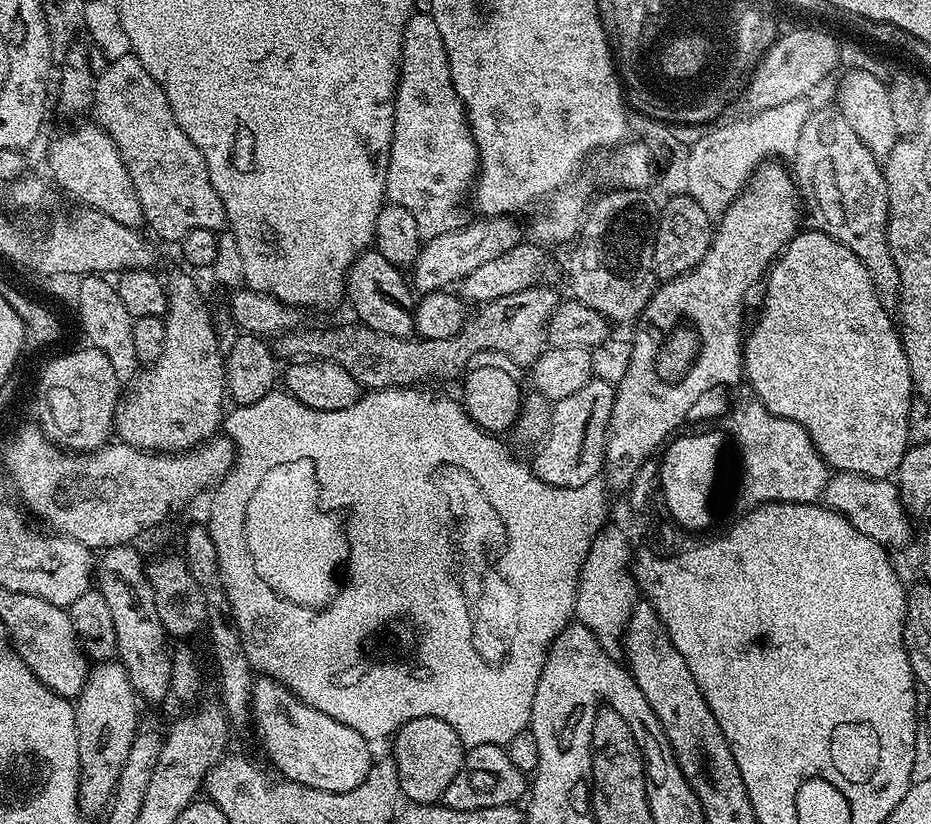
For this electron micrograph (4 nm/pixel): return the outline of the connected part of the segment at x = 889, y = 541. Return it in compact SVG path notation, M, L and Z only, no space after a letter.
M836 472L829 475L822 500L827 507L844 515L855 528L862 530L866 538L874 538L874 542L889 549L902 548L913 539L913 521L904 511L904 503L900 500L897 485L891 479L879 480L873 476L859 476L853 472Z

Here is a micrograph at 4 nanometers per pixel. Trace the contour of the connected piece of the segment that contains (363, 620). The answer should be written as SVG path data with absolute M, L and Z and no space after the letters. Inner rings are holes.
M409 386L409 387L406 387L406 388L377 388L377 389L375 389L375 390L368 390L368 391L365 391L365 392L364 392L364 393L363 393L363 395L361 395L361 397L360 397L360 400L359 400L359 401L358 401L358 402L354 402L354 406L346 406L346 410L314 410L314 409L313 409L313 408L311 408L311 407L310 407L310 406L306 406L306 405L305 405L305 404L303 404L303 402L301 402L301 400L300 400L300 399L298 399L298 398L297 398L297 397L296 397L296 396L291 396L291 395L290 395L290 394L289 394L289 392L287 392L287 390L274 390L274 391L272 391L272 392L271 392L271 393L270 393L270 394L266 394L266 398L258 398L258 402L254 402L254 403L253 403L253 404L241 404L241 405L239 405L239 406L236 406L236 407L233 407L233 408L232 408L232 409L231 409L231 410L232 410L232 411L233 411L233 412L231 412L231 411L229 411L229 412L228 412L228 413L227 413L227 415L225 415L225 417L224 417L224 419L223 419L223 421L222 421L222 432L223 432L223 435L225 435L225 436L227 436L227 437L228 437L228 439L229 439L229 440L231 440L231 441L232 441L232 445L233 445L233 446L234 446L234 447L235 447L235 448L236 448L236 454L237 454L237 457L240 457L240 458L243 458L243 460L244 460L244 456L248 456L248 457L246 457L246 458L245 458L245 460L244 460L244 464L243 464L243 460L242 460L242 462L240 462L240 463L237 463L237 464L236 464L236 465L235 465L235 468L234 468L234 470L233 470L233 471L231 471L231 472L228 472L228 473L227 473L227 474L226 474L226 475L225 475L225 476L224 476L224 479L223 479L223 481L222 481L222 482L221 482L221 483L219 483L219 484L217 484L217 485L215 485L215 488L214 488L214 491L213 491L213 492L212 492L212 493L211 493L211 496L212 496L212 495L213 495L213 496L212 496L212 505L210 505L210 506L209 506L209 508L208 508L208 520L206 520L206 527L207 527L207 529L208 529L208 532L209 532L209 534L210 534L210 538L212 538L212 539L213 539L213 542L214 542L214 546L216 546L216 547L217 547L217 561L218 561L218 563L219 563L219 564L220 564L220 570L221 570L221 578L222 578L222 579L223 579L223 580L224 580L224 588L225 588L225 590L226 590L226 592L227 592L227 594L228 594L228 598L229 598L229 604L230 604L230 606L231 606L231 607L232 607L232 623L233 623L233 624L235 624L235 625L236 625L236 628L237 628L237 630L238 630L238 631L239 631L239 632L240 632L240 639L241 639L241 640L242 640L242 641L243 641L243 646L244 646L244 652L245 652L245 656L246 656L246 658L247 658L247 659L248 659L248 660L249 660L249 662L250 662L250 664L251 664L251 667L252 667L252 668L253 668L253 669L255 669L255 671L256 671L256 672L257 672L257 673L259 673L259 672L258 672L258 671L260 671L260 673L259 673L259 675L260 675L260 676L261 676L261 677L264 677L264 678L267 678L267 679L270 679L270 680L278 680L278 681L280 681L280 683L281 683L281 684L285 684L285 685L286 685L286 687L287 687L287 688L289 688L289 689L290 689L290 690L291 690L291 691L292 691L292 693L293 693L293 694L294 694L294 695L295 695L295 696L297 696L297 697L298 697L298 698L299 698L299 699L300 699L300 701L302 701L302 702L303 702L303 704L309 704L309 706L311 706L311 707L312 707L312 708L313 708L313 709L314 709L314 710L322 710L322 714L330 714L330 718L334 718L334 719L335 719L335 720L337 720L337 721L338 721L338 722L342 722L342 723L343 723L343 724L345 724L345 725L346 725L346 726L350 726L350 730L358 730L358 734L362 734L362 735L363 735L363 736L364 736L364 739L365 739L365 740L367 740L367 741L369 741L369 742L372 742L372 741L375 741L375 740L374 740L374 738L375 738L375 736L388 736L388 737L391 737L391 736L392 736L392 735L393 735L393 734L395 734L395 733L396 733L396 732L397 732L397 730L399 730L399 729L400 729L400 728L401 728L401 726L403 726L403 724L405 724L405 723L406 723L406 722L410 722L410 721L411 721L411 720L413 720L413 719L414 719L414 718L426 718L426 717L427 717L427 716L433 716L433 717L434 717L434 718L442 718L442 722L446 722L446 723L447 723L447 724L449 724L449 725L450 725L450 726L454 726L454 730L455 730L455 731L456 731L456 733L457 733L457 734L458 734L458 738L459 738L459 739L460 739L460 740L461 740L461 741L462 741L462 743L463 743L463 744L465 744L465 746L467 746L467 747L468 747L468 748L474 748L474 747L478 747L478 746L482 746L482 745L483 745L483 744L498 744L498 745L501 745L501 746L507 746L507 744L509 744L509 743L510 743L510 741L511 741L511 740L512 740L512 739L513 739L513 738L514 738L514 736L515 736L515 735L516 735L516 734L518 734L518 733L519 733L519 732L520 732L520 731L522 731L522 730L524 730L524 729L527 729L527 728L528 728L528 727L529 727L529 725L531 725L531 722L532 722L532 703L533 703L533 702L534 702L534 694L535 694L535 693L536 693L536 691L537 691L537 690L538 690L538 678L539 678L539 677L540 677L540 675L541 675L541 674L542 674L542 670L543 670L543 669L544 669L544 663L545 663L545 662L546 662L546 658L547 658L547 657L548 657L548 647L550 647L550 646L551 646L551 644L552 644L552 640L553 640L553 638L554 638L554 637L555 637L555 636L556 636L556 635L558 635L558 633L560 633L560 631L561 631L561 630L563 630L563 629L564 629L564 628L565 628L565 627L566 627L566 625L567 625L567 624L569 624L569 623L570 623L570 621L571 621L571 620L572 620L572 619L573 619L573 616L574 616L574 613L575 613L575 611L576 611L576 591L577 591L577 590L578 590L578 582L579 582L579 581L580 581L580 571L581 571L581 570L582 570L582 566L583 566L583 565L584 565L584 563L585 563L585 562L586 562L586 554L587 554L587 553L588 553L588 551L589 551L589 550L590 550L590 546L591 546L591 545L592 545L592 543L593 543L593 542L594 542L594 538L595 538L595 537L596 537L596 535L597 535L597 534L599 534L599 532L600 532L600 530L601 530L601 528L603 528L603 527L605 527L605 524L606 524L606 521L605 521L605 520L604 520L604 519L603 519L603 518L602 518L602 517L600 517L600 500L596 500L596 504L592 504L592 500L588 500L588 487L586 487L586 485L584 485L584 484L583 484L583 485L582 485L582 486L580 486L580 492L576 492L576 491L574 491L574 489L573 489L573 488L555 488L555 490L553 490L553 492L544 492L544 488L540 488L540 479L538 479L538 478L537 478L537 477L536 477L536 473L535 473L535 471L533 471L533 469L532 469L532 468L531 468L531 467L529 467L529 465L528 465L528 468L527 468L527 466L526 466L526 465L524 465L524 464L523 464L523 462L522 462L522 461L520 461L520 460L515 460L515 458L514 458L514 457L512 457L512 456L511 456L511 454L510 454L510 453L508 453L508 448L507 448L507 446L506 446L506 445L504 445L504 444L503 444L503 442L502 442L502 441L500 441L500 438L497 438L497 437L496 437L496 436L495 436L495 435L492 435L492 434L486 434L486 432L485 432L485 431L484 431L484 430L483 430L483 429L481 429L481 428L480 428L480 427L479 427L479 425L477 425L477 424L475 424L475 423L473 423L473 420L472 420L472 419L471 419L471 417L469 417L469 416L468 416L468 414L467 414L467 412L465 412L465 409L464 409L464 405L463 405L463 404L462 404L462 403L461 403L461 401L460 401L460 400L459 400L459 399L456 399L456 398L454 398L454 400L447 400L447 398L446 398L446 397L444 397L444 396L431 396L431 394L430 394L430 393L428 393L428 392L424 392L424 391L428 391L428 390L421 390L421 389L420 389L420 388L419 388L419 387L416 387L416 386ZM260 464L261 464L261 466L262 466L262 467L264 467L264 468L265 468L265 472L264 472L264 473L262 473L262 474L261 474L261 476L260 476ZM227 487L228 487L228 488L252 488L252 493L250 493L250 494L249 494L249 496L248 496L248 505L246 505L246 506L245 506L245 508L244 508L244 521L242 521L242 522L241 522L241 524L240 524L240 532L241 532L241 534L242 534L242 535L244 535L244 536L248 536L248 540L240 540L240 541L238 541L238 542L237 542L237 544L236 544L236 548L237 548L237 550L238 550L238 551L240 551L240 553L238 553L238 554L237 554L237 556L228 556L228 488L227 488ZM576 504L580 504L580 512L568 512L568 508L576 508ZM466 520L482 520L482 522L498 522L498 524L500 524L500 526L504 526L504 528L502 528L502 536L500 536L500 540L498 540L498 560L496 560L496 562L486 562L486 568L488 568L488 588L486 588L486 590L472 590L472 588L470 588L470 586L466 586L466 584L464 584L464 586L462 586L462 590L460 590L460 588L458 588L458 586L456 586L456 585L455 585L455 584L452 584L452 582L451 582L451 580L447 580L447 577L446 577L446 574L443 574L443 573L442 573L442 568L441 568L441 564L442 564L442 561L443 561L443 557L444 557L444 552L446 552L446 550L448 550L448 548L450 548L450 544L452 544L452 542L454 542L454 538L452 538L452 536L454 536L454 534L456 534L456 532L458 532L458 530L460 530L460 526L462 526L462 524L464 524L464 522L466 522Z

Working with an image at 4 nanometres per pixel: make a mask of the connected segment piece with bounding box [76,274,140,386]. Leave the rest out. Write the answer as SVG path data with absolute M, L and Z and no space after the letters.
M88 274L80 280L76 297L78 318L85 336L89 339L87 340L89 345L106 354L110 360L110 366L114 367L116 380L122 386L126 386L135 380L140 370L133 334L135 317L126 309L119 289L106 280L109 279L98 274Z

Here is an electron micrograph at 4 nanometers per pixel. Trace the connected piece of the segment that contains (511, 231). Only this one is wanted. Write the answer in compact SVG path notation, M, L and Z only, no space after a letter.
M515 215L476 218L472 225L447 229L435 233L421 245L419 256L410 272L413 289L420 294L443 291L459 283L469 273L478 270L478 266L514 250L521 243L520 224Z

